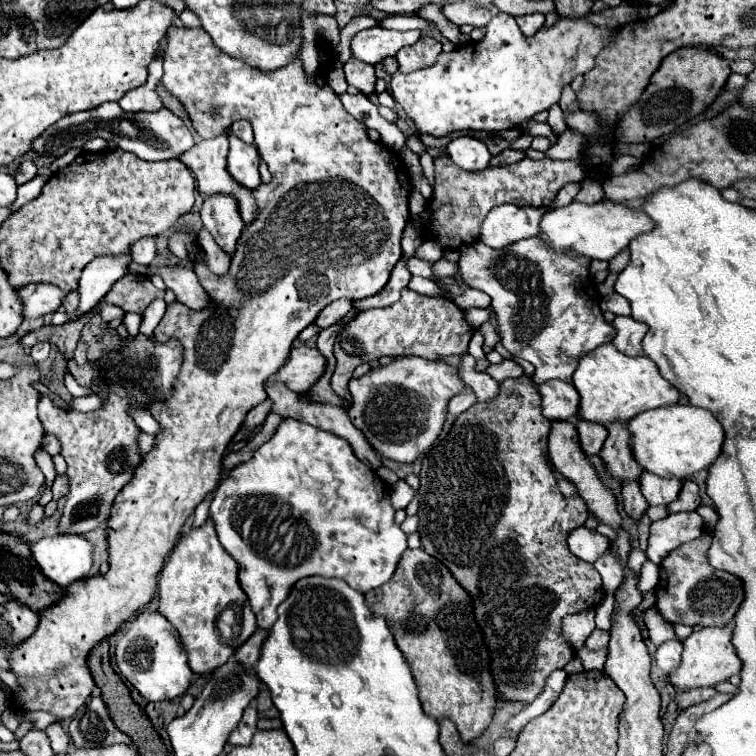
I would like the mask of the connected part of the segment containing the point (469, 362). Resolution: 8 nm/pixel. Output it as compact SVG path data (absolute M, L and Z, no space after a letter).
M463 354L463 358L457 364L461 378L465 384L477 394L477 402L493 400L499 392L499 382L495 382L489 374L475 370L475 358L471 354Z

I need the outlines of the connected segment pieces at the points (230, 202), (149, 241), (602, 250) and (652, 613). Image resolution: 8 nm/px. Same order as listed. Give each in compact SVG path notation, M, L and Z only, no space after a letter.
M227 194L209 196L201 208L201 222L203 228L215 238L217 246L231 256L243 230L243 220L239 216L235 198Z
M143 238L135 242L131 248L131 256L133 256L133 262L149 266L155 258L155 238Z
M601 200L595 204L581 204L571 202L569 206L555 208L545 214L541 222L541 238L555 250L571 250L581 256L597 258L597 260L611 260L621 250L629 246L629 242L643 232L649 232L655 222L645 214L631 206L623 206L611 200Z
M647 608L643 612L643 622L647 626L647 632L649 632L649 638L655 646L667 642L667 640L675 640L675 632L673 632L673 626L667 624L663 620L663 616L657 612L657 608Z

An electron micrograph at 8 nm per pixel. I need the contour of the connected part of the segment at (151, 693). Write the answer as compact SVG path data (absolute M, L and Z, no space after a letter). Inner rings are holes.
M139 612L119 640L115 648L115 662L121 676L145 698L151 702L173 700L181 696L191 682L191 668L187 664L187 654L179 640L177 630L169 624L165 616L159 612Z

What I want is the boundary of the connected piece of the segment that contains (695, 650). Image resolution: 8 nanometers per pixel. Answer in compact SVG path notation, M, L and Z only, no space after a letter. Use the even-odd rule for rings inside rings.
M701 628L695 630L685 642L683 642L683 656L679 668L667 676L667 680L675 688L705 688L715 686L723 680L727 680L733 674L741 672L741 660L731 644L731 628Z

